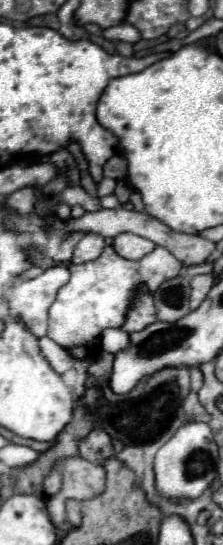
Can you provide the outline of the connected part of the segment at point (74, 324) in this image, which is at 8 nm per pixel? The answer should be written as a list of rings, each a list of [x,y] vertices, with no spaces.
[[[106,246],[100,258],[84,264],[70,266],[72,278],[66,286],[60,288],[54,304],[50,306],[50,320],[48,320],[48,338],[52,338],[62,348],[70,346],[86,346],[86,348],[98,348],[100,332],[104,328],[120,328],[124,322],[124,316],[128,312],[130,298],[140,282],[148,286],[150,292],[154,292],[164,280],[170,280],[180,274],[182,262],[176,260],[166,248],[156,246],[148,256],[144,256],[138,262],[124,260],[114,252],[112,246]]]

